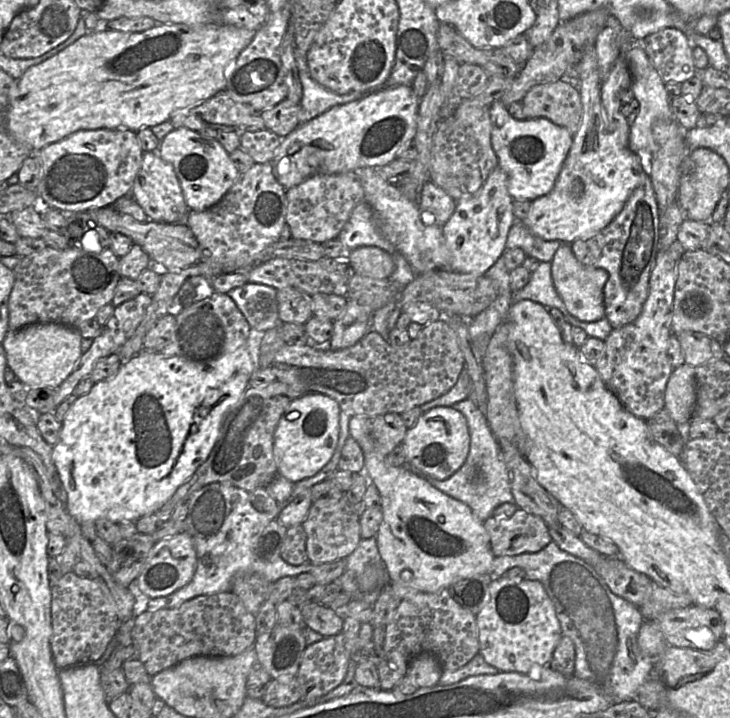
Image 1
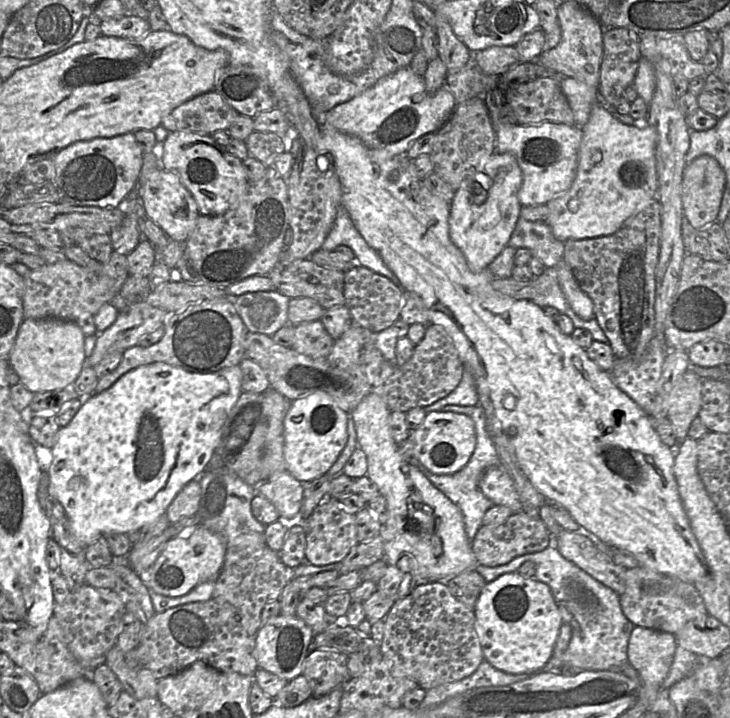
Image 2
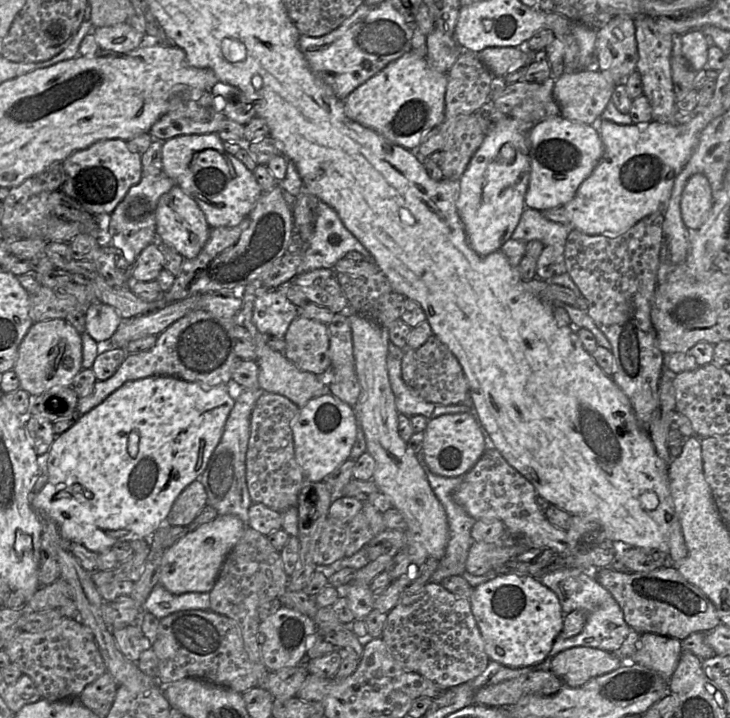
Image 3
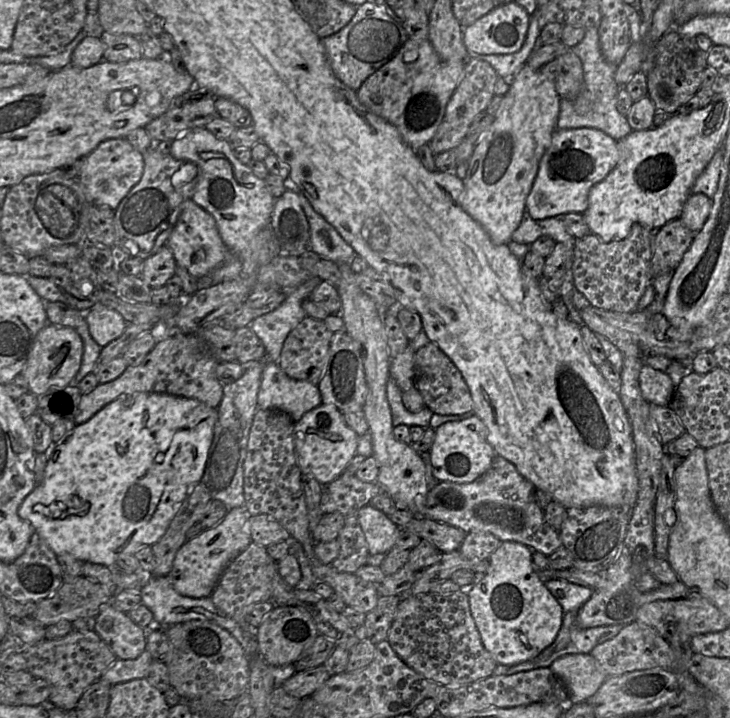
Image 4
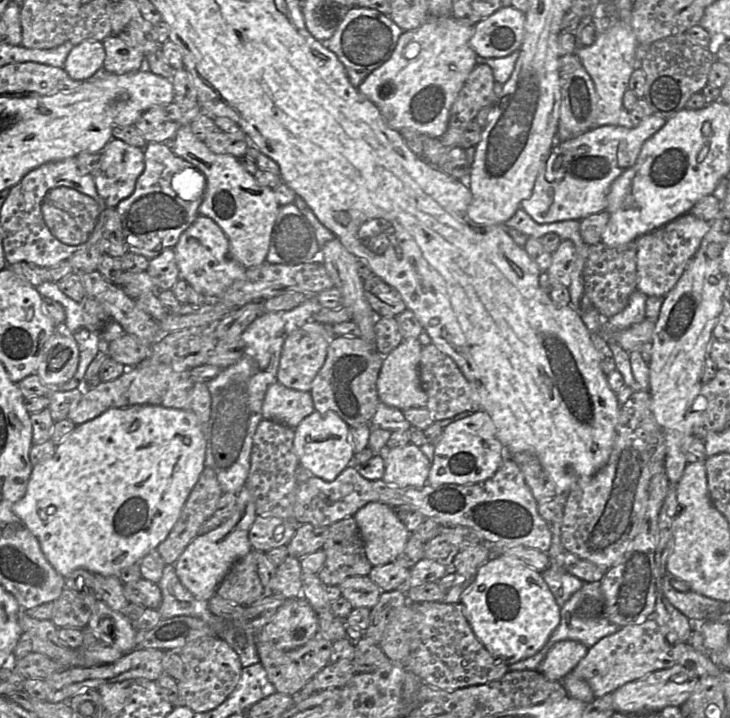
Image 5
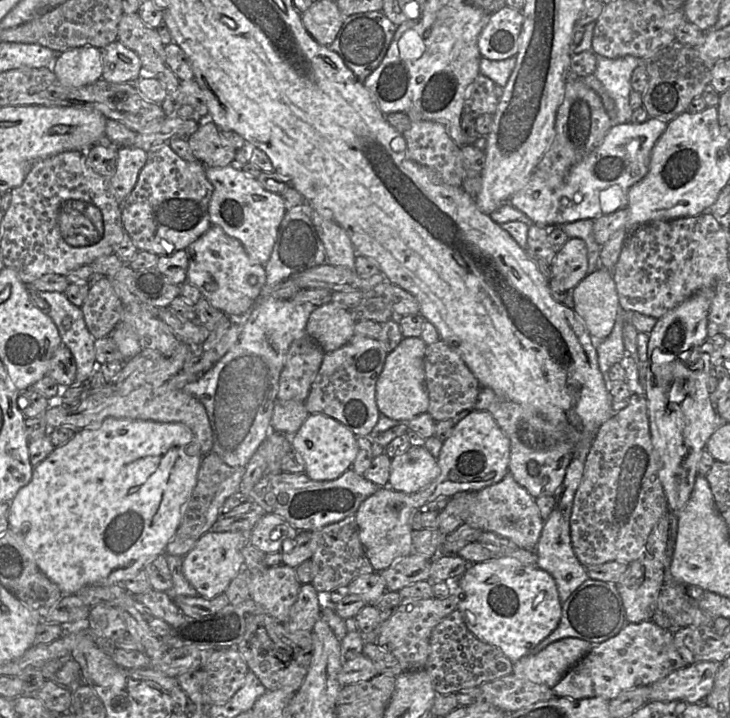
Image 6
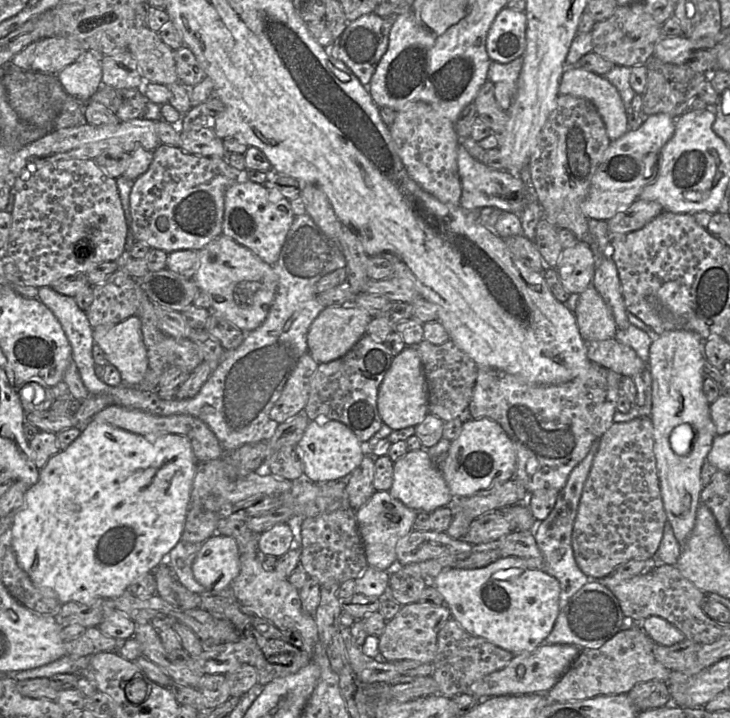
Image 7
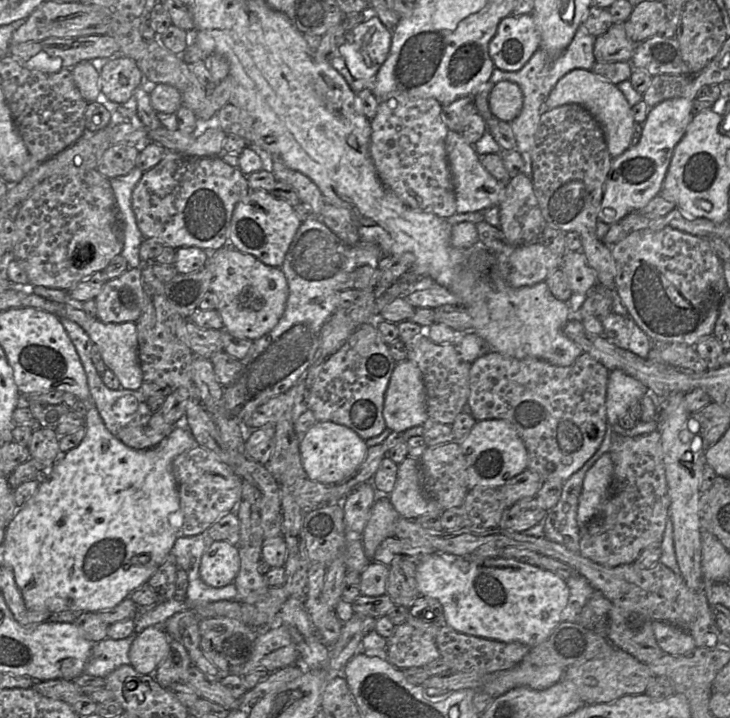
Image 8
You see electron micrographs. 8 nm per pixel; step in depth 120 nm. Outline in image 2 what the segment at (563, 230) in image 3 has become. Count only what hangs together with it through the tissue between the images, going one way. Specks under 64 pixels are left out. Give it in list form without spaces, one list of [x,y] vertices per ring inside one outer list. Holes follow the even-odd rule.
[[[519,217],[508,245],[526,247],[546,268],[557,266],[563,259],[565,243],[558,240],[544,221],[530,221]]]

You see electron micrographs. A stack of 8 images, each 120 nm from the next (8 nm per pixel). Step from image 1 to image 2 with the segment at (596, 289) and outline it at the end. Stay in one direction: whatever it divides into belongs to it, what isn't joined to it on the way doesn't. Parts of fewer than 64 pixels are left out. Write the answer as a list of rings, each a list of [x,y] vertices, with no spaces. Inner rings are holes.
[[[562,261],[555,266],[558,270],[557,280],[573,311],[581,318],[588,320],[594,316],[594,304],[591,298],[581,289],[571,268]]]

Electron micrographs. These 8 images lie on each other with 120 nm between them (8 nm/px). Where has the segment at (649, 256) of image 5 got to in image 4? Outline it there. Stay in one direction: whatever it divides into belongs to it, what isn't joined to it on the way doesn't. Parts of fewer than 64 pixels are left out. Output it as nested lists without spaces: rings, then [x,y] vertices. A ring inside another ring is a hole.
[[[681,216],[654,232],[652,242],[652,278],[674,271],[690,247],[695,233],[682,221]]]

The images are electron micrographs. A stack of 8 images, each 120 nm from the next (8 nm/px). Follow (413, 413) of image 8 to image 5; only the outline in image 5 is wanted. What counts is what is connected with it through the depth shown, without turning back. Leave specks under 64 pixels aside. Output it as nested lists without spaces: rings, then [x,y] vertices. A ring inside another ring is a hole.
[[[417,338],[404,339],[398,347],[384,357],[377,379],[380,402],[404,411],[409,408],[426,407],[428,398],[419,378],[420,355],[423,346]]]

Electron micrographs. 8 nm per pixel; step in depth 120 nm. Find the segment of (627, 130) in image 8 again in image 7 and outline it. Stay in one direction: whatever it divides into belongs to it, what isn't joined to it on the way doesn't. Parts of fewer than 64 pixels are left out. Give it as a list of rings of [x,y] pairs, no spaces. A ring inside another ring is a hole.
[[[568,66],[560,80],[559,95],[572,95],[590,101],[601,116],[611,141],[629,130],[620,93],[604,76],[578,66]]]

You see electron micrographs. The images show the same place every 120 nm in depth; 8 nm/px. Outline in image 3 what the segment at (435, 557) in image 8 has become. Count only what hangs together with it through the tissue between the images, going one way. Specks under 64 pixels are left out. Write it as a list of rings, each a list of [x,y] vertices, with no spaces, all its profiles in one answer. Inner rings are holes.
[[[496,575],[474,588],[469,601],[488,658],[509,668],[542,663],[562,632],[566,616],[556,594],[527,575]]]

